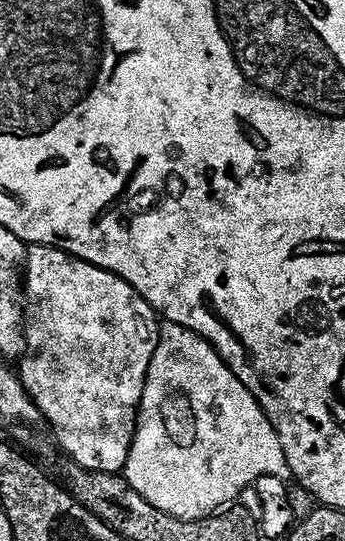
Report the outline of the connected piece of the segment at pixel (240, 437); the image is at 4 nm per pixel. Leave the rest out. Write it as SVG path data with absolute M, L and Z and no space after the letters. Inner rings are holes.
M167 324L158 334L156 355L152 359L150 370L148 371L148 379L146 380L144 395L142 396L142 406L138 408L138 430L134 432L134 450L130 452L130 458L124 470L124 476L128 484L144 499L148 499L148 503L152 503L152 507L156 507L162 513L167 513L168 516L177 517L182 521L198 521L211 514L225 510L231 503L237 502L241 498L238 496L246 488L249 490L262 476L289 478L291 476L290 469L286 462L284 451L281 449L275 422L272 420L270 413L269 417L262 410L261 403L254 396L255 394L252 390L239 384L238 380L232 376L229 364L223 361L218 350L212 348L209 341L204 340L203 337L199 337L198 334L192 333L184 327Z

